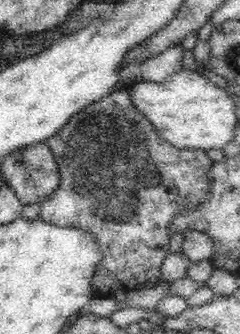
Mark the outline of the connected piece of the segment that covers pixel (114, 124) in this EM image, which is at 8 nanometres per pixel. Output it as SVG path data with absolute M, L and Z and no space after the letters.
M128 90L111 92L85 107L45 142L55 158L61 180L57 190L39 203L38 218L94 236L100 261L91 280L93 296L111 298L119 292L146 289L148 282L159 282L162 262L170 253L169 222L181 209L196 207L208 197L208 168L214 161L208 158L207 152L179 149L161 138L145 115L133 107Z

